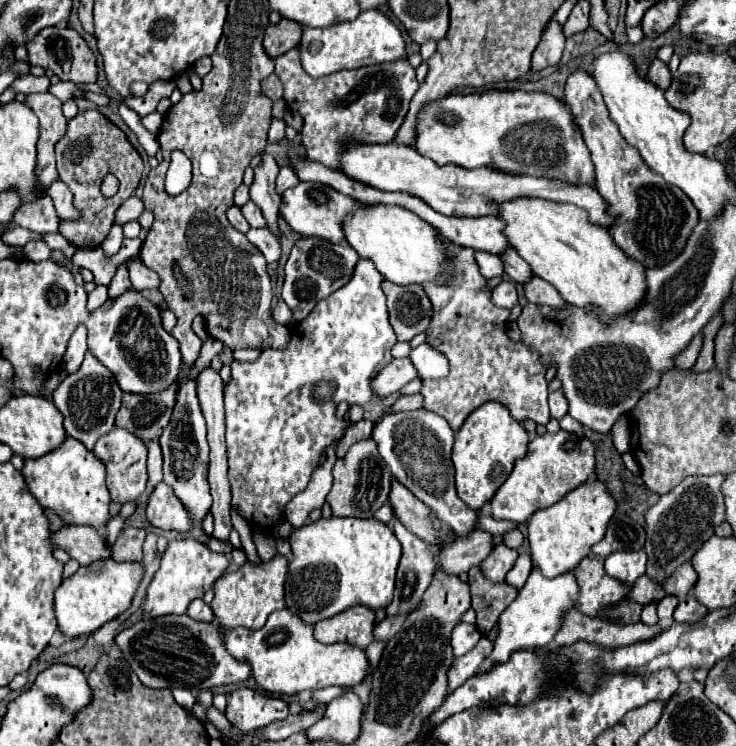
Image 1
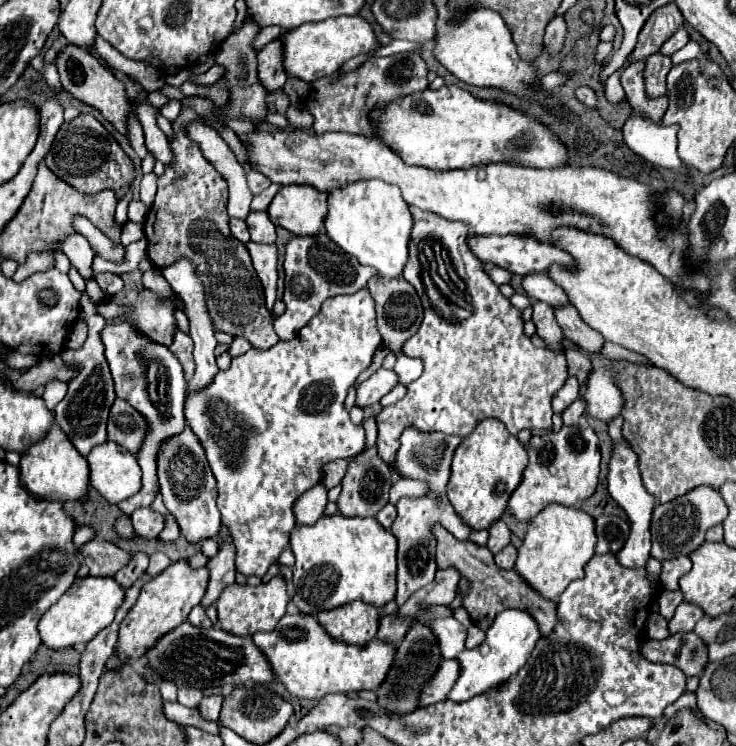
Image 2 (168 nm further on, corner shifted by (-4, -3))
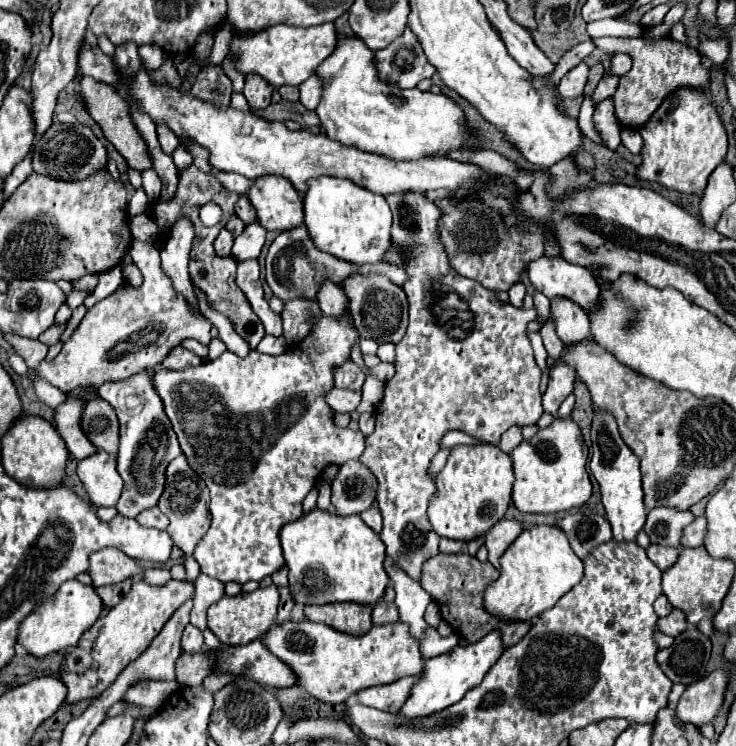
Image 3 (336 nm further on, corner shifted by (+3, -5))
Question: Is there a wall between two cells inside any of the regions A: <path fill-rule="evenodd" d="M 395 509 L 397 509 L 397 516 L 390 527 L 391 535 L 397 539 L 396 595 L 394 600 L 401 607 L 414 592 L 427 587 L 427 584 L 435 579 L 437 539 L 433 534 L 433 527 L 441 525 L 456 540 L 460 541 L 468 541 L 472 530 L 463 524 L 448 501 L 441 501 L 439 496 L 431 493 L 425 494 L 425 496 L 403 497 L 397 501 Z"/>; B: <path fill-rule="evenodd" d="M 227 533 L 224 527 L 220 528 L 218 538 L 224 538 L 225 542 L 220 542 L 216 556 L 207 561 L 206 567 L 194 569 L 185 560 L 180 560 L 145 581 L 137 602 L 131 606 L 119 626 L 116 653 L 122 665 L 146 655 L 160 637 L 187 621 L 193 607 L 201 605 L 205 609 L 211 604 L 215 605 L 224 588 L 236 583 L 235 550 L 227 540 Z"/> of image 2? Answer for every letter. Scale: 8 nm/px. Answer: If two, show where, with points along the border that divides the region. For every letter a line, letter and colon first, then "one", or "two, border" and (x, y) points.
A: one
B: two, border (205, 567), (208, 569), (208, 580), (200, 599), (200, 604)

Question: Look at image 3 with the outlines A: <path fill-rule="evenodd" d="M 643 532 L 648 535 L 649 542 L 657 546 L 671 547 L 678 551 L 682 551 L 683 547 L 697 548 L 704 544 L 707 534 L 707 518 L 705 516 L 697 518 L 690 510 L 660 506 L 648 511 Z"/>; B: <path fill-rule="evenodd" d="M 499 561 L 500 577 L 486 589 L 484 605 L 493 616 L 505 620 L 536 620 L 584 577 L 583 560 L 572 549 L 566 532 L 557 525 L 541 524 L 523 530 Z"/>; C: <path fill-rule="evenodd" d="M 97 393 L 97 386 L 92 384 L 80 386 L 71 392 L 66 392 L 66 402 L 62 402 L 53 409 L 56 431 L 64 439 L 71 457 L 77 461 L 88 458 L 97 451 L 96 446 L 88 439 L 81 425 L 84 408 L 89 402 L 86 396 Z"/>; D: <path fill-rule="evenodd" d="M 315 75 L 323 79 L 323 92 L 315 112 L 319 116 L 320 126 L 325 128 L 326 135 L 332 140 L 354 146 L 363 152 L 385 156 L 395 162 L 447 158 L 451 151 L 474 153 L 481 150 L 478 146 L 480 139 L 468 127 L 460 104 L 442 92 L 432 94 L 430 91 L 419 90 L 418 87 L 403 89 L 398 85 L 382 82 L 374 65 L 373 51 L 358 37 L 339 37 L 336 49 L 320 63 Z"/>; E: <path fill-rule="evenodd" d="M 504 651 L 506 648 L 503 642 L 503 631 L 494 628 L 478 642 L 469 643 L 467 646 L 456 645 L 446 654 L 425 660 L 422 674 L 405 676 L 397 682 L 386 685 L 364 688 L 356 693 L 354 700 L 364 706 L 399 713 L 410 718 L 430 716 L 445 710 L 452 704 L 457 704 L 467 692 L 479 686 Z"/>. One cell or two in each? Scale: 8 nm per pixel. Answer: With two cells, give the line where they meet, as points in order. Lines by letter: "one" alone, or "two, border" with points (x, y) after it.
A: two, border (696, 517), (683, 530), (680, 538), (682, 547)
B: one
C: one
D: one
E: two, border (422, 674), (422, 679), (411, 689), (407, 700), (399, 712)

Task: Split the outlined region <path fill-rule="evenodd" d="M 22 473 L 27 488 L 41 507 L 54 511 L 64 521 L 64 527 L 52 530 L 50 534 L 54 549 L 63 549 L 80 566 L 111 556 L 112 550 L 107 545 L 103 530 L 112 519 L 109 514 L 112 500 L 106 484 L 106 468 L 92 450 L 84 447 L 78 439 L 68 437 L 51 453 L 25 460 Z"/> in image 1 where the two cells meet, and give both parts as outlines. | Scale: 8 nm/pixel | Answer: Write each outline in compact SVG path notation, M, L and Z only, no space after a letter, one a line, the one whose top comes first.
M68 437L60 447L51 451L51 453L36 459L25 460L22 473L27 483L27 488L29 488L36 501L41 504L44 510L54 511L64 521L64 526L83 525L94 527L97 531L103 531L105 524L112 519L109 514L109 505L111 505L112 500L106 484L106 468L103 461L98 459L92 450L84 447L83 443L78 439Z
M68 525L59 530L52 530L50 543L54 549L63 549L67 552L70 559L78 561L80 566L106 559L112 553L103 531L83 525Z

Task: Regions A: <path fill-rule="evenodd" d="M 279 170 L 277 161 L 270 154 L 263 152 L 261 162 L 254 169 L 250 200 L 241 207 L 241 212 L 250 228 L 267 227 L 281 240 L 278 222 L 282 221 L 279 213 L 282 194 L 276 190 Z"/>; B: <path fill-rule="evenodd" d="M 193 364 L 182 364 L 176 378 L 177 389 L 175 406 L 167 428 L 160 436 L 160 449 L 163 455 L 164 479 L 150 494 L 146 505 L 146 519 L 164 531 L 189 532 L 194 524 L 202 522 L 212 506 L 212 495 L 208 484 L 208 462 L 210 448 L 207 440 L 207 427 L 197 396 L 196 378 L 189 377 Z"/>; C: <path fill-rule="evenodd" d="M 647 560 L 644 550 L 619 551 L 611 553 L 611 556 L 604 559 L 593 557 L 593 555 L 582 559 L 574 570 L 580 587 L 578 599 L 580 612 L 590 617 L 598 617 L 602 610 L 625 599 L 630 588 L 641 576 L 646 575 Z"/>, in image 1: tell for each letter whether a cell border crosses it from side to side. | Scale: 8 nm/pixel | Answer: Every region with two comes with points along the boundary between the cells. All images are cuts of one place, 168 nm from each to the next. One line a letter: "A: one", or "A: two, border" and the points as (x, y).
A: two, border (250, 200), (260, 209), (267, 226)
B: two, border (162, 481), (172, 489), (187, 509), (194, 523)
C: two, border (603, 559), (604, 570), (610, 576), (617, 578), (630, 587)

